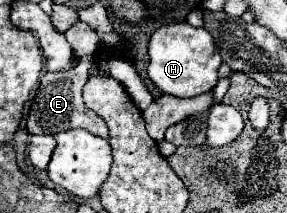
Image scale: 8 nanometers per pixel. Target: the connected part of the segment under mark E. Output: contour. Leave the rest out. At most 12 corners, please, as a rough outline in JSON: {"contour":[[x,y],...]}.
{"contour":[[92,57],[46,73],[28,113],[28,133],[82,127],[108,139],[86,109],[82,87]]}

